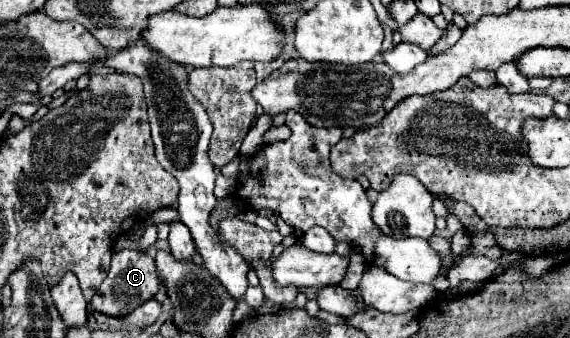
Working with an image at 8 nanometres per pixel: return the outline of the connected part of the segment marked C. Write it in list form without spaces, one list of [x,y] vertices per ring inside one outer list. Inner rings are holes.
[[[138,250],[114,252],[108,276],[98,286],[90,306],[92,310],[106,316],[116,316],[116,318],[128,316],[130,310],[136,310],[136,306],[140,306],[140,302],[148,302],[148,298],[154,298],[158,288],[160,288],[160,282],[156,274],[156,264],[146,252],[138,252]]]

